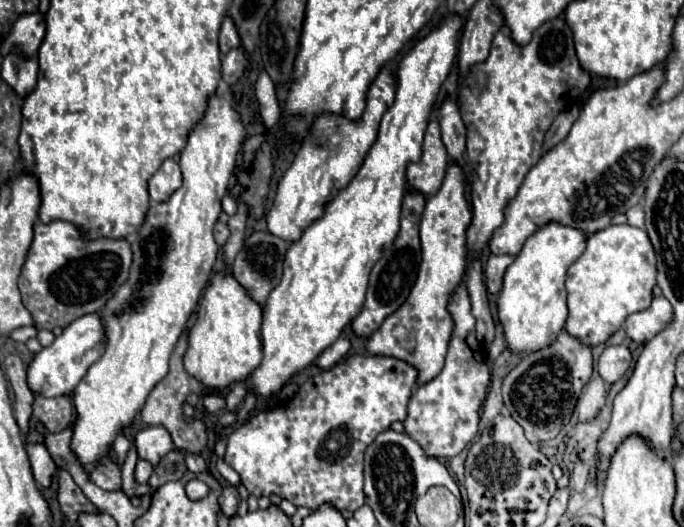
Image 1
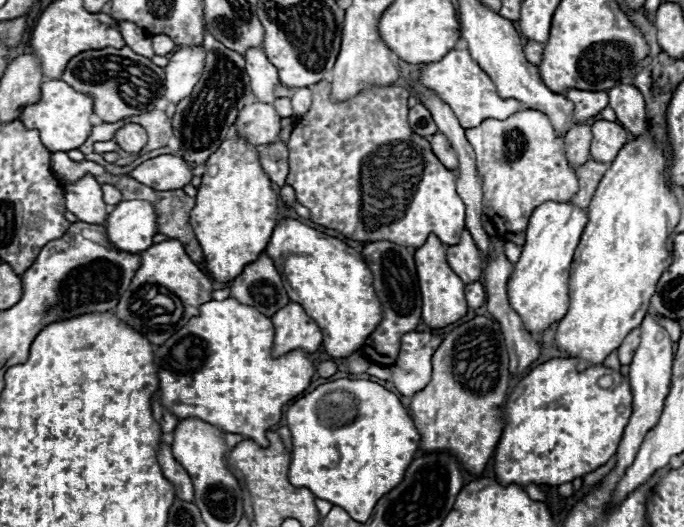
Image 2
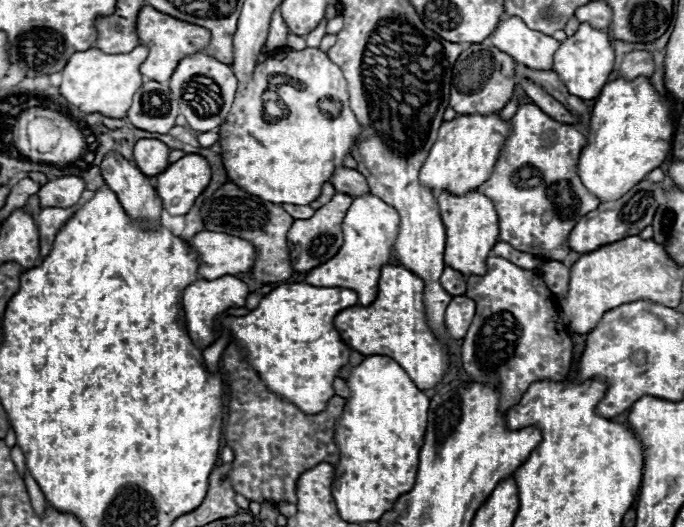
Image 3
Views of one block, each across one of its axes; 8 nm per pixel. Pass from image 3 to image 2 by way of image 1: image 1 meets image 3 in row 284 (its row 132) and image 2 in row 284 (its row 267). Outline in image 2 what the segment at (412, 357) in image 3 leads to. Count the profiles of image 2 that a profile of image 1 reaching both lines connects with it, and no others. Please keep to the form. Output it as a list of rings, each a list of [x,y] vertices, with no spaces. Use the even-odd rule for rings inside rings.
[[[292,218],[278,222],[266,252],[274,260],[274,266],[280,266],[280,276],[290,300],[302,304],[306,314],[320,326],[326,352],[332,358],[346,358],[358,352],[364,340],[382,322],[372,272],[362,256],[342,240],[326,236]]]

